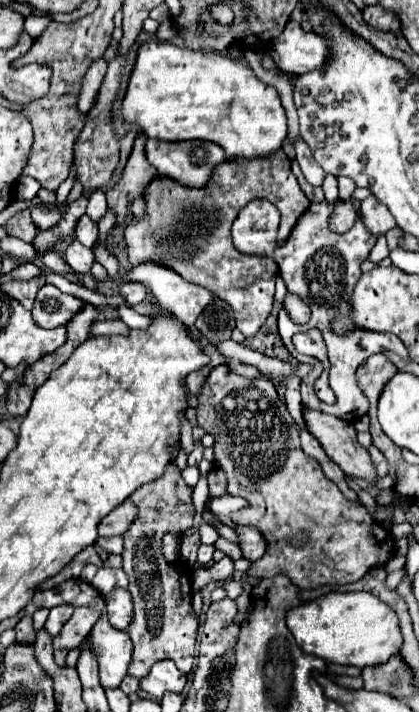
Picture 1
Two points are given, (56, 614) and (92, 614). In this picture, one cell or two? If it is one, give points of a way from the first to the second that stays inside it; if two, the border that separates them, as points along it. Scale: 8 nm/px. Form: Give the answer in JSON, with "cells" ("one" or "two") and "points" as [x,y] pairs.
{"cells":"two","points":[[53,636],[59,635],[61,633],[62,627],[66,624],[66,621],[70,619],[75,608]]}

